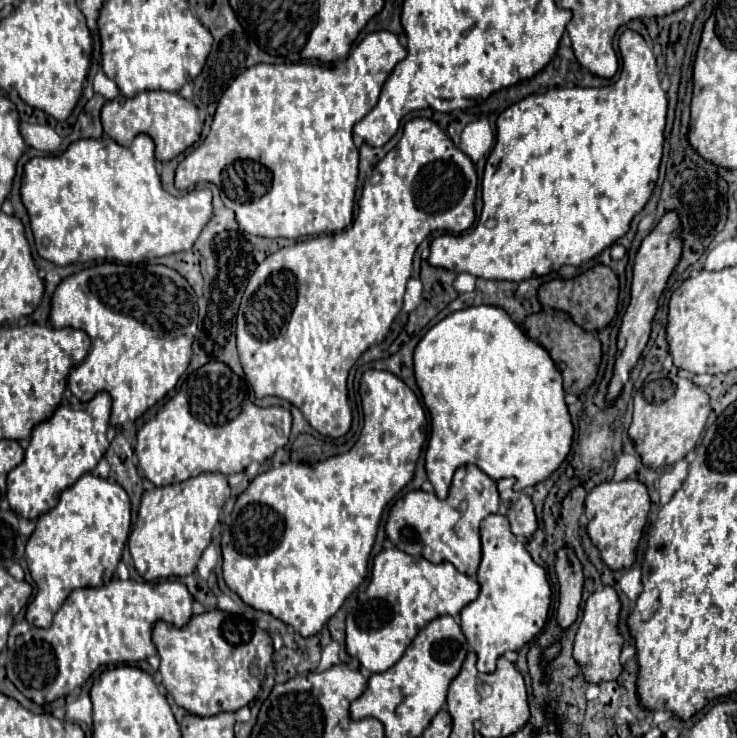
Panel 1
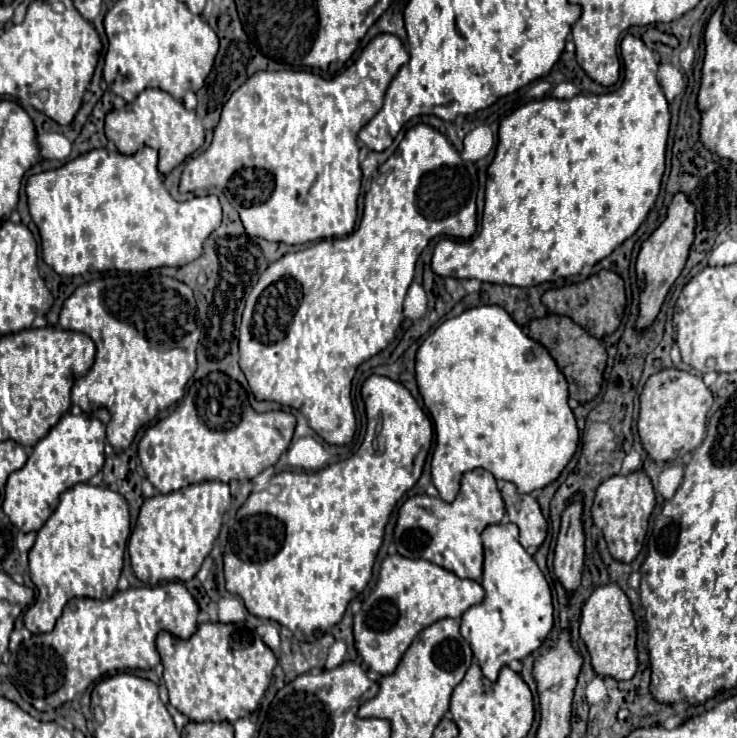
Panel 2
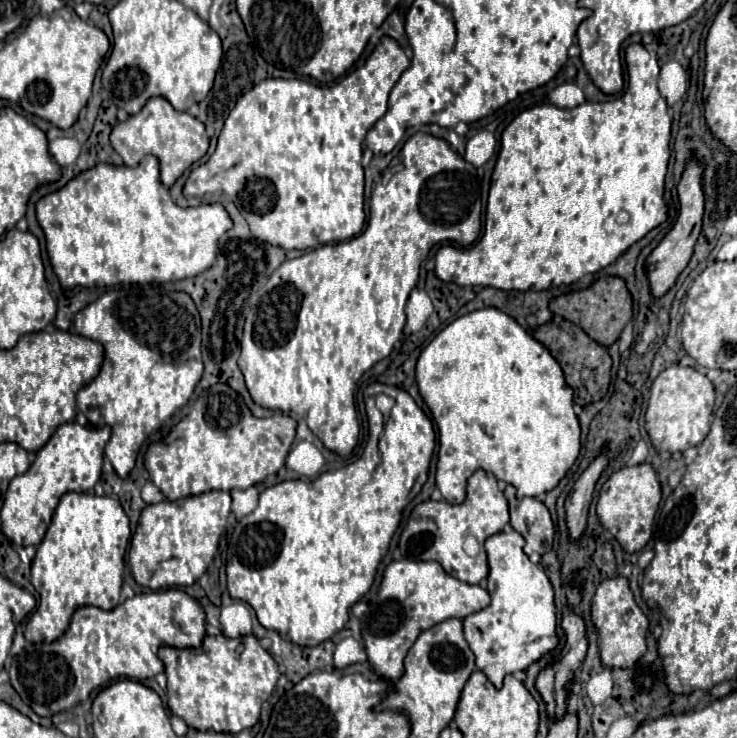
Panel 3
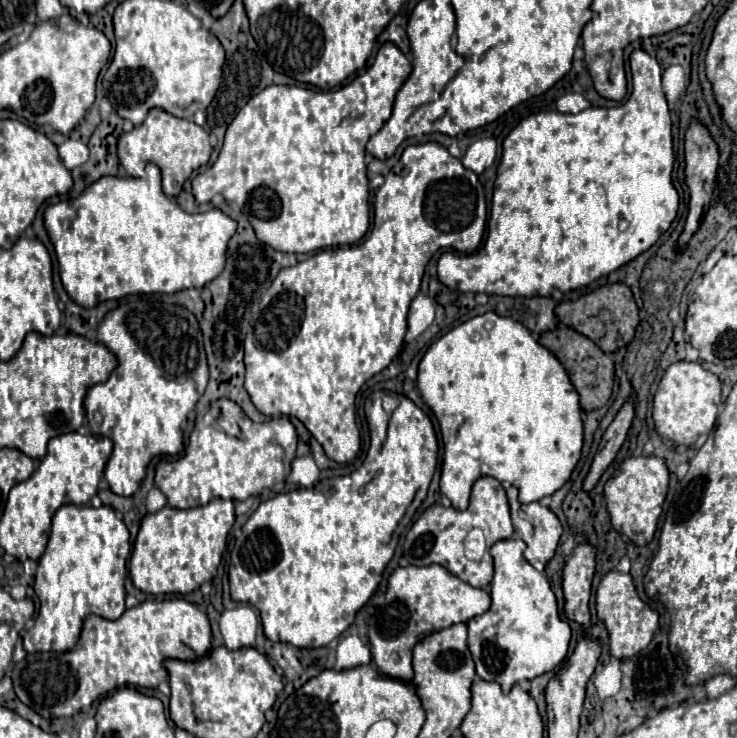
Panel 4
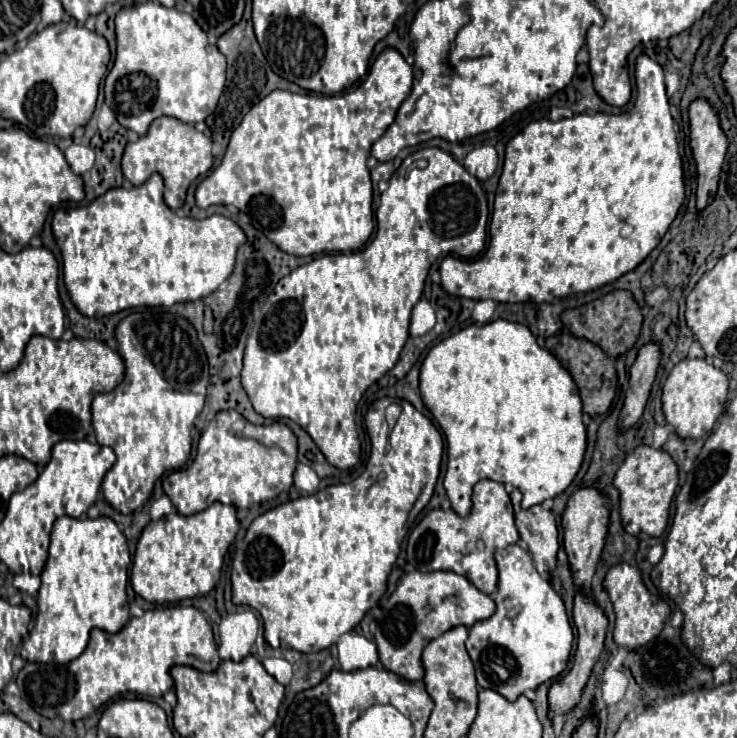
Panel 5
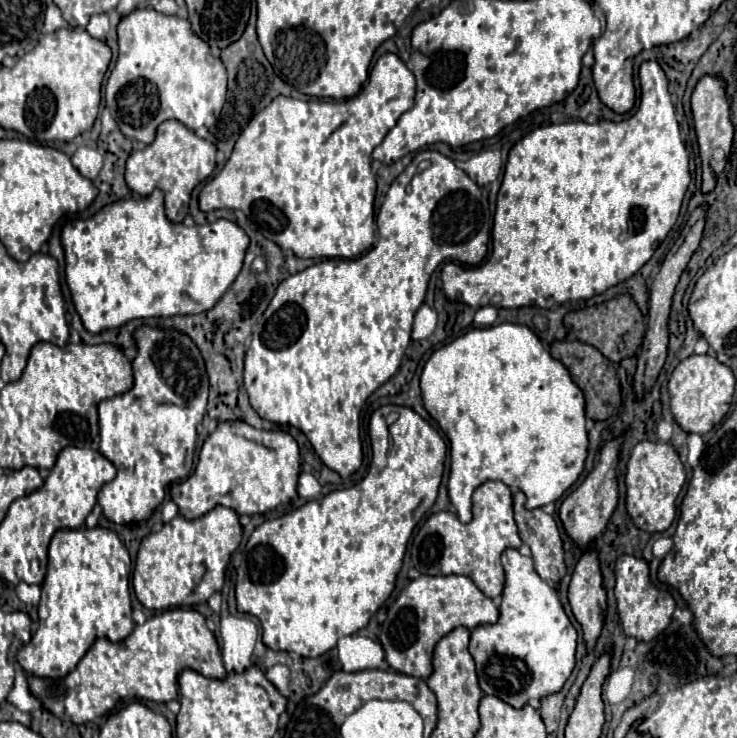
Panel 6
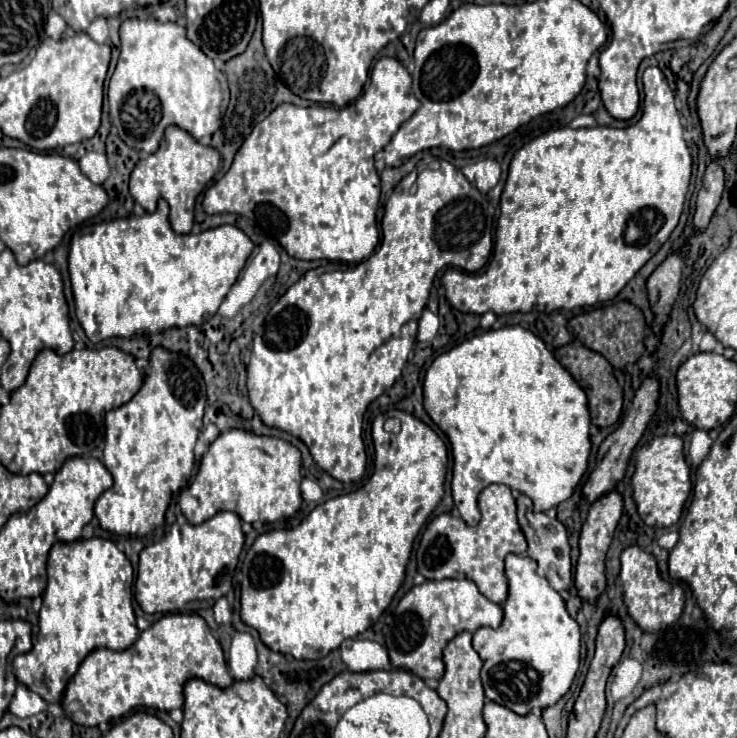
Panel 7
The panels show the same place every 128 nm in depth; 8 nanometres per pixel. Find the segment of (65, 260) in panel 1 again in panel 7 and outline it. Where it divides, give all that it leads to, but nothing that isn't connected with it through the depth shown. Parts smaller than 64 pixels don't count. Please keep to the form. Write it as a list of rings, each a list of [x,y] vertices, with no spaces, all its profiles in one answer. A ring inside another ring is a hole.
[[[160,198],[154,212],[100,222],[90,234],[76,232],[72,236],[68,270],[76,302],[76,316],[92,342],[114,336],[130,338],[134,334],[152,334],[174,326],[202,324],[216,314],[220,302],[236,282],[252,250],[252,240],[232,224],[210,228],[200,234],[176,234],[168,222],[168,204]]]

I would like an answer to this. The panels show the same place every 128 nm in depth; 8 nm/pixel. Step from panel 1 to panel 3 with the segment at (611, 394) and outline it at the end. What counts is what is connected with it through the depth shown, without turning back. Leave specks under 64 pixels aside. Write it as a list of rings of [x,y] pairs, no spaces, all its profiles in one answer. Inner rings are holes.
[[[690,160],[688,168],[684,170],[684,176],[678,184],[678,202],[680,202],[680,214],[676,218],[676,222],[672,224],[672,228],[668,230],[668,234],[660,240],[660,244],[650,252],[650,256],[646,258],[646,276],[650,282],[650,292],[654,298],[662,298],[676,282],[678,274],[688,266],[696,238],[700,234],[702,228],[702,214],[704,214],[704,194],[702,194],[702,186],[700,186],[700,178],[702,178],[702,166],[698,160]]]

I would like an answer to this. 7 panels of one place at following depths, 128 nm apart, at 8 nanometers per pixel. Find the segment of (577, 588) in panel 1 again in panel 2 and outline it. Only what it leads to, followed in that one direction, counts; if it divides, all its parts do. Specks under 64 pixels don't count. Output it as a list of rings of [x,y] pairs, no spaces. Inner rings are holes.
[[[576,496],[562,516],[562,528],[554,550],[554,572],[568,594],[576,592],[582,580],[584,532],[580,516],[582,516],[582,502]]]

